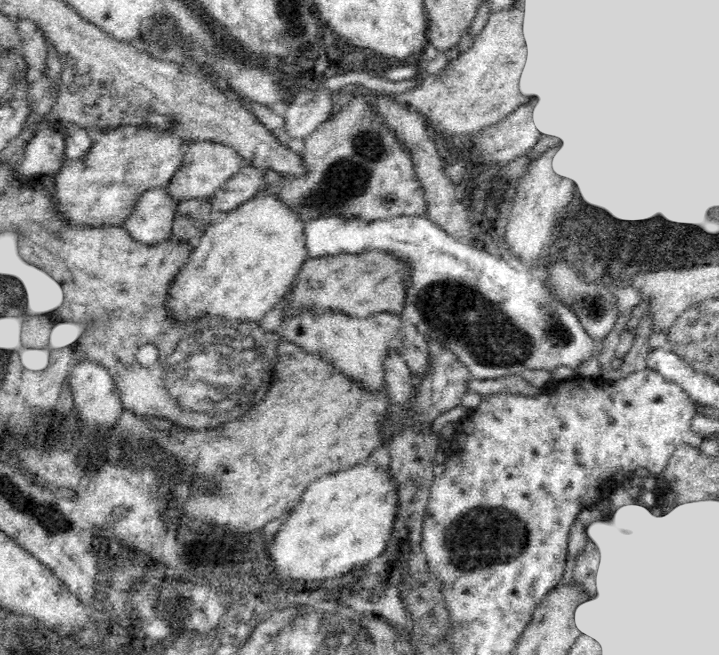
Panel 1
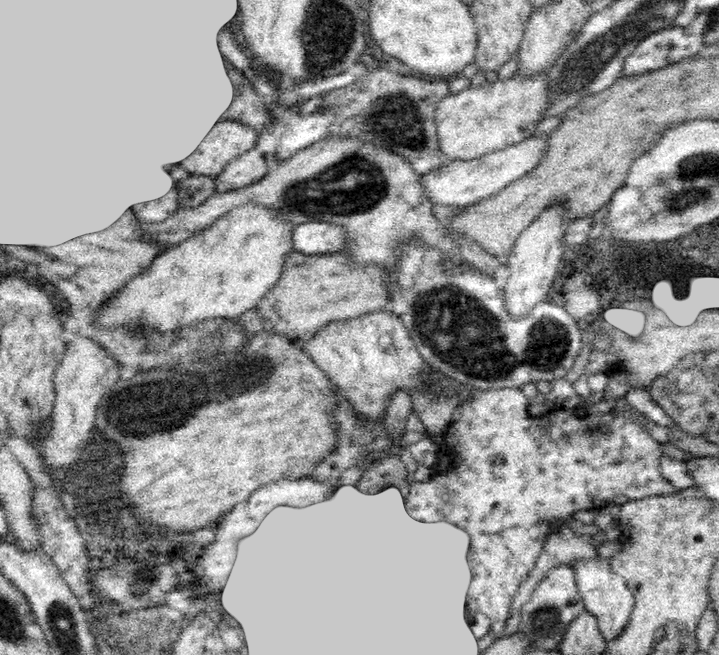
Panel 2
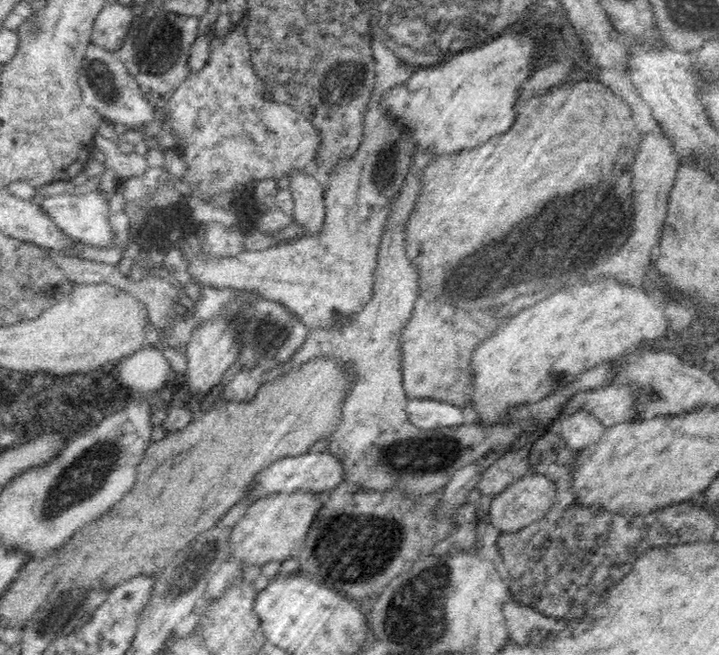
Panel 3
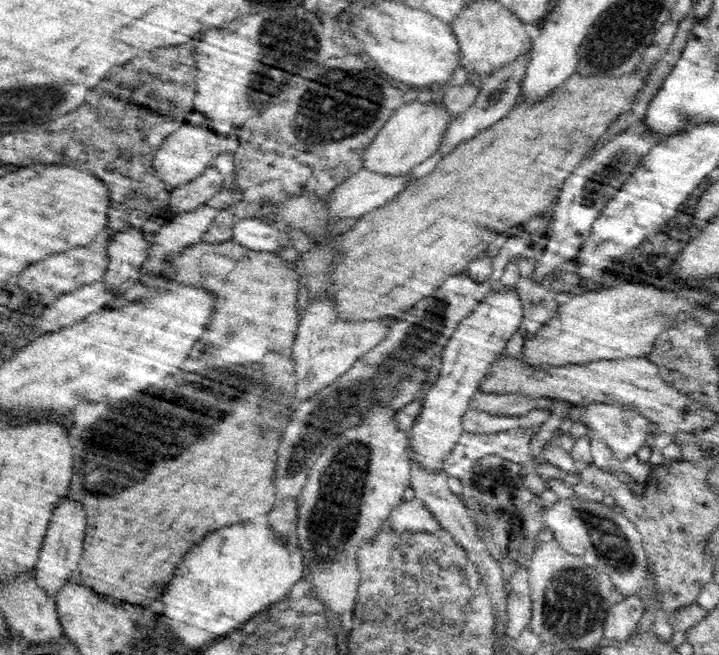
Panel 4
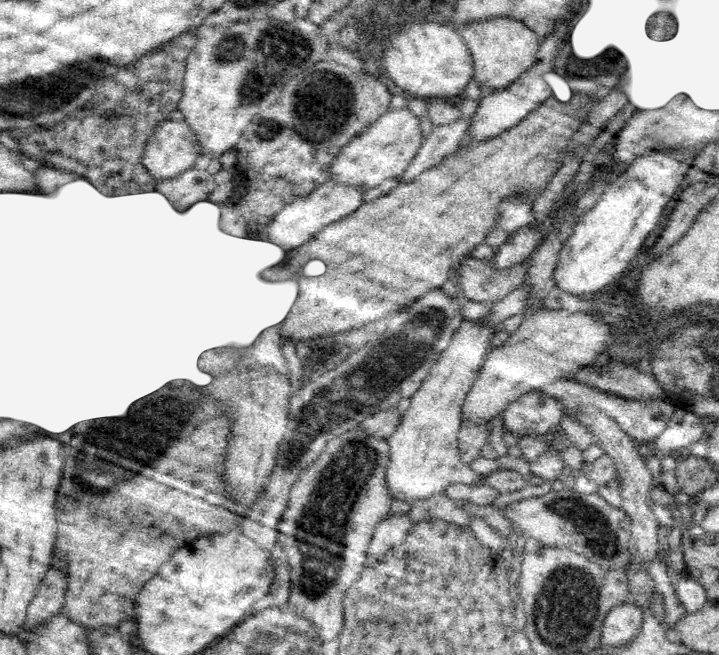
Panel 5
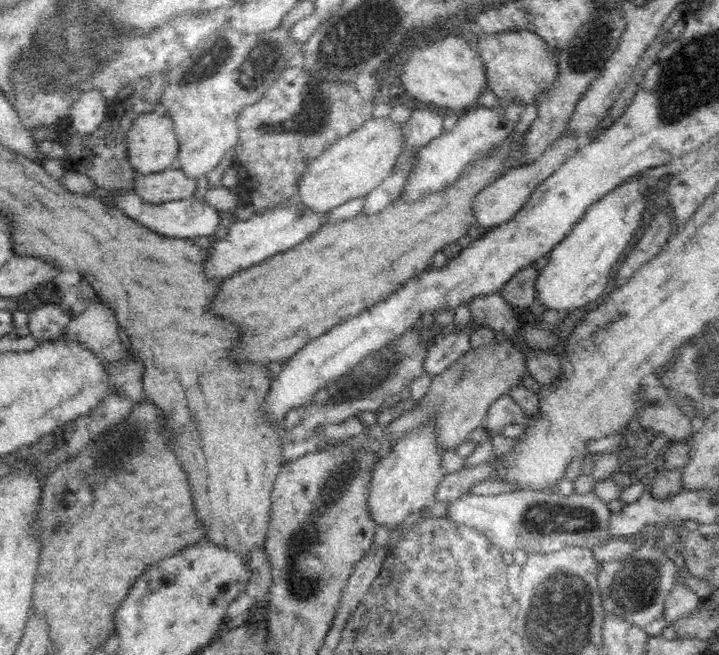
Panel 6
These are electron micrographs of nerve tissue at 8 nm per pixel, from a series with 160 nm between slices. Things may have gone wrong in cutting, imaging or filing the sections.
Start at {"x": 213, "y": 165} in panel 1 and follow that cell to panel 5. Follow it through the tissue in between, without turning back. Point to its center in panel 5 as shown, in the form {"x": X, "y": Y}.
{"x": 172, "y": 149}

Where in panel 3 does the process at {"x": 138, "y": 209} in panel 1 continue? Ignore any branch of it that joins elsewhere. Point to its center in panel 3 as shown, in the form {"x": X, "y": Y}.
{"x": 580, "y": 429}

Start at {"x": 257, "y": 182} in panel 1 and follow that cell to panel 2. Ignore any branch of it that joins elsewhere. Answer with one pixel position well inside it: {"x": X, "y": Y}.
{"x": 243, "y": 170}

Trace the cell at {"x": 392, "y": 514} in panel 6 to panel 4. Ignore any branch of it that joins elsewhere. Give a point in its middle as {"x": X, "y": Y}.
{"x": 481, "y": 339}

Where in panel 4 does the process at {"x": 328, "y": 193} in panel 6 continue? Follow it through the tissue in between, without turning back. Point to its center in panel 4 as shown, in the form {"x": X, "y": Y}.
{"x": 413, "y": 134}

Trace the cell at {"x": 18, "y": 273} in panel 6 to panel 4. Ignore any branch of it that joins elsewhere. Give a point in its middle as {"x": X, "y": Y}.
{"x": 56, "y": 276}

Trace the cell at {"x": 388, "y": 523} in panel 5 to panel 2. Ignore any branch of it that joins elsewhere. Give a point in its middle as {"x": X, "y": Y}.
{"x": 504, "y": 479}

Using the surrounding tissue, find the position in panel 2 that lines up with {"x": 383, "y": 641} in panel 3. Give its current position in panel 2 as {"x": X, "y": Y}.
{"x": 360, "y": 13}

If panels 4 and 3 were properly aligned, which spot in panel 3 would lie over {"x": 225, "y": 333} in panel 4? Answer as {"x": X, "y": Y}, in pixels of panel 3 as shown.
{"x": 494, "y": 329}

